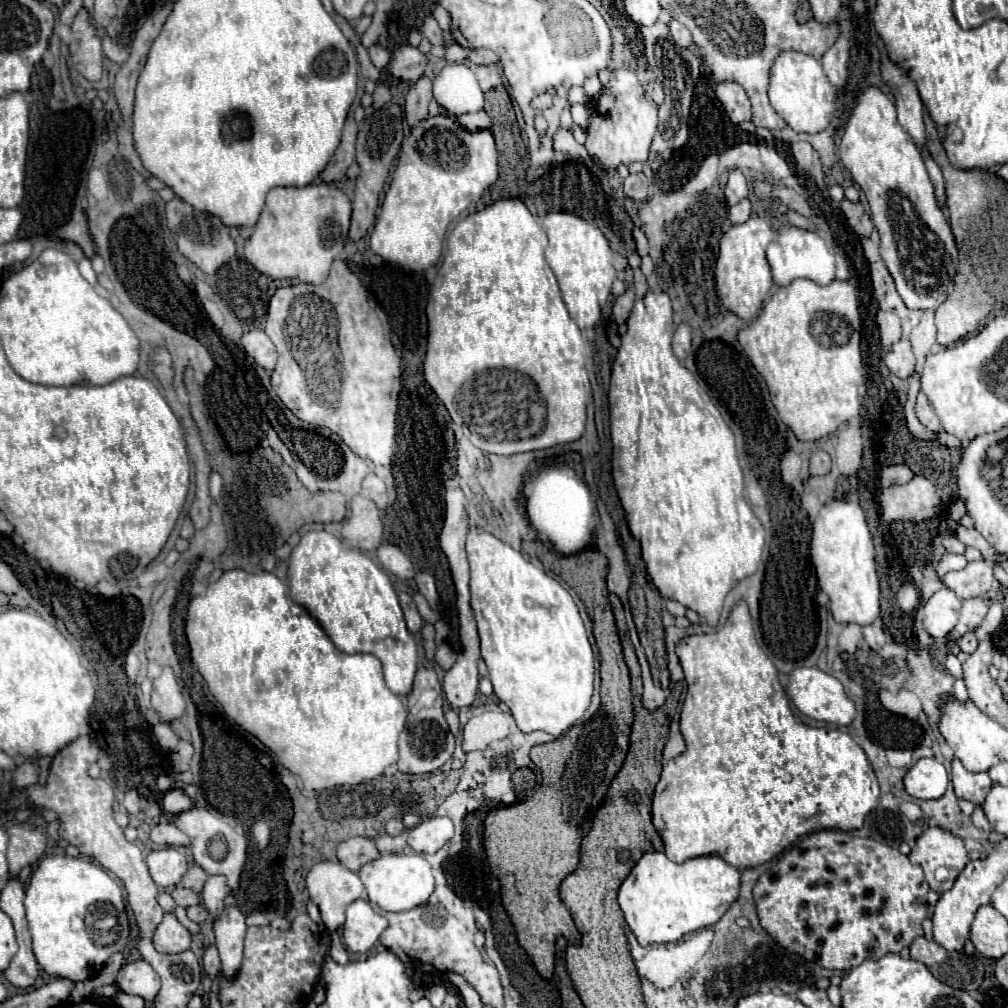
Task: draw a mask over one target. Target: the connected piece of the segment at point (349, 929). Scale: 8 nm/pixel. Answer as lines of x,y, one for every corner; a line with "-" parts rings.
358,899
346,909
344,923
344,943
352,953
366,953
374,947
382,931
388,927
388,921
376,913
368,901

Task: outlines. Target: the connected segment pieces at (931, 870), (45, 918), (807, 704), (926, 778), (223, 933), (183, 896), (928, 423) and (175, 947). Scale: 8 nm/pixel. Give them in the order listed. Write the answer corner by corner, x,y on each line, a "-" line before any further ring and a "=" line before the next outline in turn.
940,827
926,829
908,857
914,865
922,867
930,889
936,893
946,893
970,861
964,841
=
68,855
44,857
30,877
24,905
34,955
40,967
54,977
68,977
72,981
94,977
112,953
124,951
126,947
130,927
122,889
114,877
94,861
=
798,667
794,671
790,671
788,675
788,685
786,685
786,693
792,699
792,703
810,719
816,721
826,721
826,723
834,723
834,725
850,725
852,719
856,717
856,707
854,703
846,697
842,683
824,673
818,667
=
918,759
904,775
904,787
916,799
938,799
948,787
946,769
936,759
=
228,895
226,907
220,919
214,921
214,933
216,933
216,947
218,947
220,961
222,961
222,977
234,979
242,963
246,923
232,895
=
174,887
172,891
172,897
174,901
180,905
180,907
190,907
190,905
198,905
198,895
190,889
184,889
184,887
=
918,393
918,399
916,399
916,417
920,419
920,423
924,427
928,427
930,431
940,431
940,423
938,423
938,417
936,413
932,411
932,407
928,405
926,401
926,395
924,393
=
166,913
154,933
154,947
160,953
182,953
190,949
190,943
190,931
176,919
174,913

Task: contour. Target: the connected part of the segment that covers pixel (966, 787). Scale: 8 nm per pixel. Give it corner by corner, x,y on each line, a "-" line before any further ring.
958,759
952,761
952,781
956,797
972,801
974,805
982,805
990,787
994,785
988,773
970,773

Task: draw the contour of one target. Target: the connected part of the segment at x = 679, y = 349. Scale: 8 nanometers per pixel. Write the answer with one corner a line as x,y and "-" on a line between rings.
680,323
680,325
676,327
674,339
672,339
672,351
674,351
674,355
676,355
680,361
686,359
686,355
688,355
688,351
690,351
690,343
692,343
692,329
690,329
690,325

